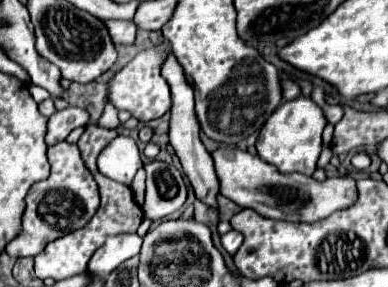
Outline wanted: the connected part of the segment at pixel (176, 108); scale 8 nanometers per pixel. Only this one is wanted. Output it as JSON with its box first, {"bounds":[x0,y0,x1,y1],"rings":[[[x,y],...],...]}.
{"bounds":[161,43,219,207],"rings":[[[165,43],[165,47],[167,47],[167,57],[165,57],[165,61],[163,61],[161,73],[163,73],[165,81],[167,81],[169,87],[171,87],[171,101],[173,101],[173,105],[171,105],[171,121],[169,121],[169,141],[171,141],[171,145],[175,147],[177,157],[181,159],[183,171],[185,171],[185,175],[189,177],[189,181],[191,181],[191,185],[193,185],[193,189],[195,189],[197,199],[205,201],[205,203],[211,205],[211,207],[217,207],[215,195],[219,193],[219,179],[215,177],[215,165],[213,165],[213,161],[211,161],[211,155],[207,153],[207,149],[205,149],[205,145],[201,143],[201,137],[199,137],[201,127],[199,127],[199,121],[197,121],[197,115],[195,115],[193,89],[191,89],[187,77],[183,77],[183,69],[181,69],[177,57],[173,55],[171,47],[169,47],[167,43]]]}

